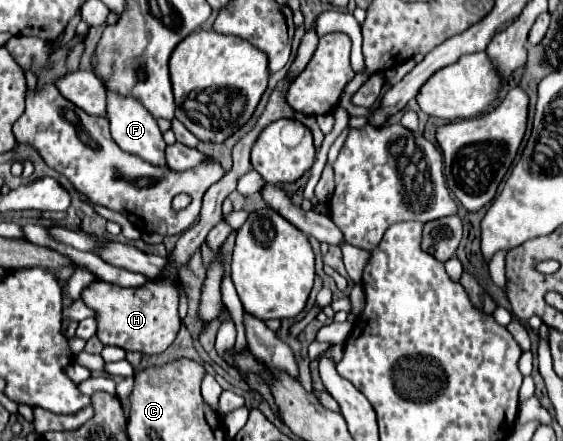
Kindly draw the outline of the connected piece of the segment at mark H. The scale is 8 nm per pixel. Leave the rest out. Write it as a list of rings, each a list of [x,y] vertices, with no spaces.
[[[278,83],[278,87],[274,89],[274,93],[272,93],[272,97],[270,97],[270,101],[268,101],[268,107],[266,107],[266,111],[262,113],[262,117],[258,119],[256,127],[254,127],[250,133],[246,133],[246,135],[234,145],[234,149],[232,149],[234,167],[230,169],[230,173],[226,173],[218,183],[214,183],[214,185],[206,191],[206,195],[204,195],[204,205],[202,205],[202,213],[200,213],[200,221],[198,221],[198,225],[194,225],[194,227],[190,227],[188,231],[182,233],[182,237],[178,239],[174,251],[168,255],[166,271],[164,271],[160,277],[148,281],[148,283],[142,285],[142,287],[120,287],[120,285],[106,283],[106,281],[94,281],[94,283],[90,283],[90,285],[82,291],[82,301],[96,313],[96,323],[98,323],[96,335],[98,335],[98,339],[100,339],[104,345],[120,345],[120,347],[126,349],[126,351],[142,351],[142,353],[152,355],[152,353],[162,353],[162,351],[176,339],[176,333],[178,333],[178,329],[180,329],[180,325],[182,325],[182,321],[180,321],[180,317],[178,317],[178,301],[180,301],[180,297],[178,297],[178,295],[180,295],[180,291],[178,291],[178,285],[180,285],[180,275],[178,275],[178,273],[180,273],[180,271],[178,271],[178,269],[184,267],[184,265],[188,265],[190,257],[198,251],[198,247],[200,247],[202,241],[206,239],[208,231],[222,219],[222,201],[236,189],[238,179],[240,179],[244,173],[252,171],[250,149],[252,149],[252,145],[256,143],[260,131],[262,131],[266,125],[270,125],[272,121],[276,121],[276,119],[280,119],[280,117],[292,117],[292,119],[302,121],[302,123],[312,131],[314,139],[318,139],[318,141],[324,139],[324,135],[322,135],[322,131],[320,131],[320,127],[318,127],[318,123],[316,123],[314,117],[300,115],[300,113],[296,113],[296,111],[292,111],[292,109],[288,107],[288,103],[286,103],[284,97],[282,97],[282,89],[284,89],[284,87],[286,87],[284,83]]]

